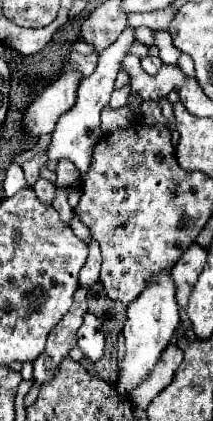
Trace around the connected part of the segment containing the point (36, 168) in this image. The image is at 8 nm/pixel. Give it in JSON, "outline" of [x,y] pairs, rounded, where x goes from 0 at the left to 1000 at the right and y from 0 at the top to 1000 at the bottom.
{"outline":[[[188,359],[150,382],[113,387],[103,401],[113,401],[113,416],[122,416],[122,430],[131,430],[131,444],[150,444],[178,420],[188,420],[188,401],[216,392],[216,359]]]}

